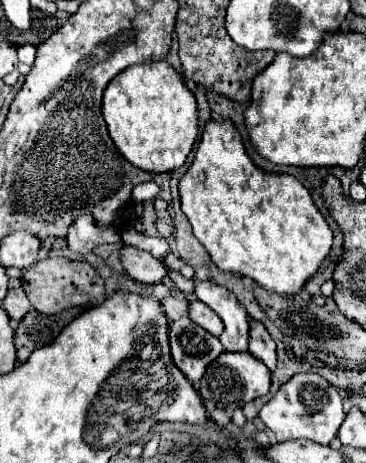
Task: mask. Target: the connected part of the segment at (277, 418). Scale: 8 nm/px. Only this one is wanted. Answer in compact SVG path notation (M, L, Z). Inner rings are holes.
M297 373L261 407L259 417L275 433L277 441L311 439L315 443L329 445L345 419L345 411L339 391L327 379L317 373Z

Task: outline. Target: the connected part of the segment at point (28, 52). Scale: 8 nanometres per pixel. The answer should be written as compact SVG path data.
M21 45L21 47L17 47L17 55L19 55L19 63L33 65L33 61L35 61L35 47L33 45Z

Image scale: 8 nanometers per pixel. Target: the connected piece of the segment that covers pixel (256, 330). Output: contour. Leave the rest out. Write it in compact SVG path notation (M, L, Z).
M249 319L249 353L261 359L269 371L275 369L275 363L277 363L275 341L271 339L265 325L257 319Z

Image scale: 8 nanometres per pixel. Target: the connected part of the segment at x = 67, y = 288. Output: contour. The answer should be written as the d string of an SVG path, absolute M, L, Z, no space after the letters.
M47 257L37 261L23 273L23 289L33 305L43 315L55 315L77 305L95 305L105 299L105 283L87 261L71 261L65 257Z

